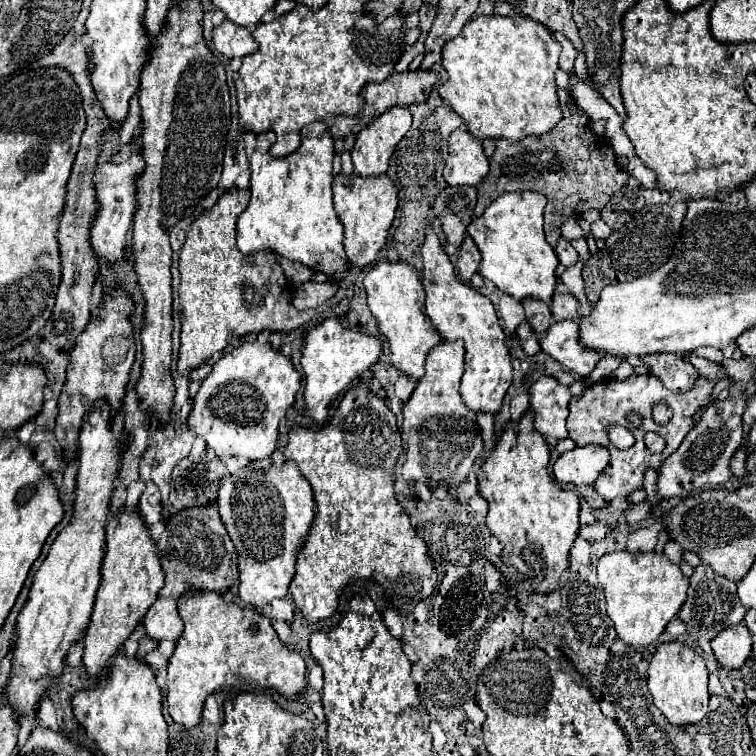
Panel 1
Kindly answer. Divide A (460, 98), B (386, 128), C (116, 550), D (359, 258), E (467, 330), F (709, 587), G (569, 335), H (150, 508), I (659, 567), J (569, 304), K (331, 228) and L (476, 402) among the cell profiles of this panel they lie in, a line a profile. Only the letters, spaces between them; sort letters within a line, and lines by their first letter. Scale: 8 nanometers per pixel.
A
B
C
D
E L
F
G
H
I
J
K

